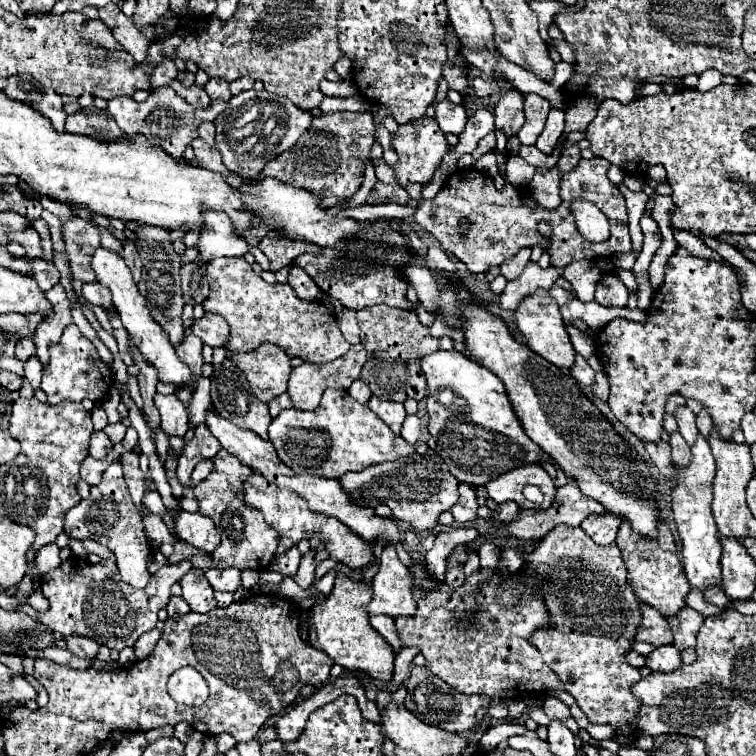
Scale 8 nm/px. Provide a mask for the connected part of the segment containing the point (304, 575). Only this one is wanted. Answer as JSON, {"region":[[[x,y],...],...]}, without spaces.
{"region":[[[310,550],[310,552],[302,558],[300,568],[298,568],[296,576],[294,576],[294,580],[296,580],[296,584],[298,584],[300,588],[308,588],[308,586],[314,582],[314,568],[316,568],[316,564],[314,564],[314,550]]]}

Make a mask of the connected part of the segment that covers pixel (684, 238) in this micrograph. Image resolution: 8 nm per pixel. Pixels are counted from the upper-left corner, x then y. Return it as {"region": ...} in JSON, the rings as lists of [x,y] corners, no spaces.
{"region":[[[678,230],[678,232],[674,232],[674,238],[676,238],[676,242],[678,242],[678,246],[684,246],[692,256],[700,256],[700,258],[708,258],[708,260],[716,260],[716,262],[722,262],[722,264],[726,264],[726,266],[730,266],[736,274],[738,274],[738,278],[740,278],[740,272],[732,266],[732,264],[728,264],[716,250],[712,250],[712,248],[708,248],[698,236],[694,236],[694,234],[690,234],[690,232],[684,232],[684,230]]]}

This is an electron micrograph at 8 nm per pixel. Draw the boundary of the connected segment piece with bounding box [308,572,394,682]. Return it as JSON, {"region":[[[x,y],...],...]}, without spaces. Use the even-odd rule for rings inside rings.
{"region":[[[338,574],[334,590],[328,594],[324,604],[312,606],[310,610],[310,646],[324,650],[336,664],[350,672],[362,672],[370,678],[388,682],[394,674],[394,650],[380,638],[370,626],[366,606],[372,598],[370,586],[364,582],[352,582],[346,574]]]}

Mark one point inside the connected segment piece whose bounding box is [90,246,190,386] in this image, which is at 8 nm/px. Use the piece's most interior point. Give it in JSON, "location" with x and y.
{"location":[111,271]}

